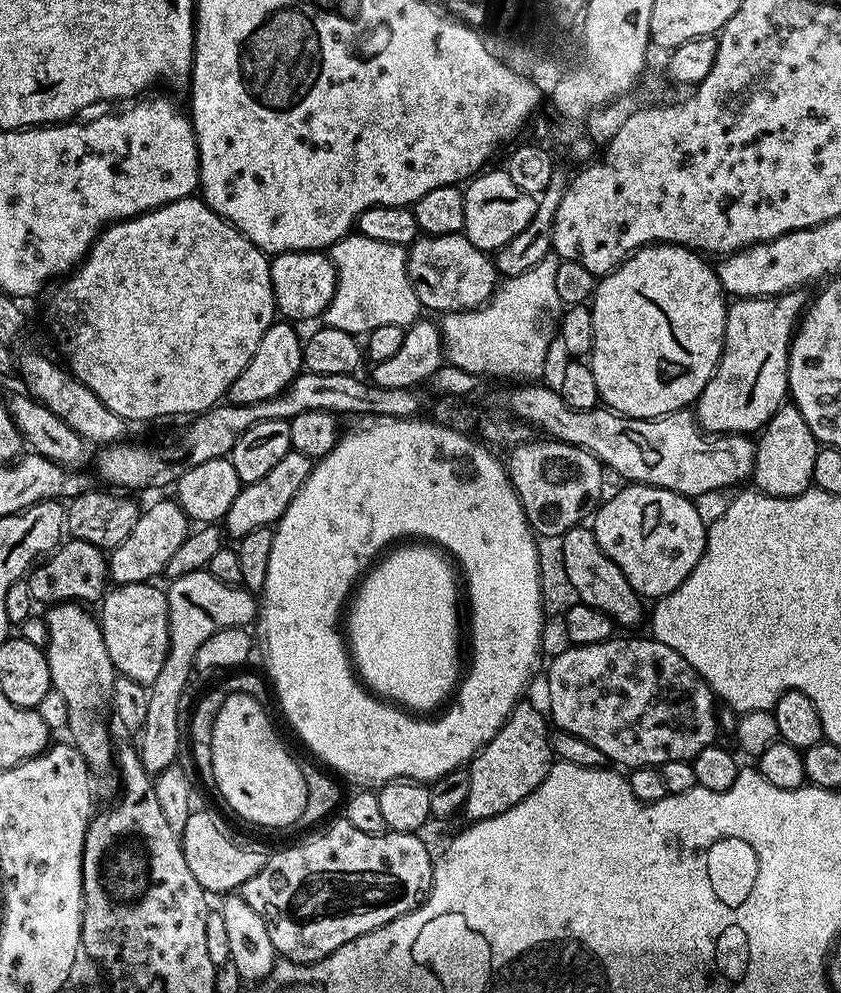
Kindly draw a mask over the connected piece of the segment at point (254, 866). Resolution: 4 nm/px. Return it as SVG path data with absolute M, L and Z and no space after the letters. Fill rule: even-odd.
M193 810L190 818L186 818L186 826L178 835L186 858L186 866L190 866L190 874L198 878L198 886L202 886L205 893L235 893L243 889L245 882L254 878L254 874L258 874L258 870L262 870L264 865L265 857L235 844L231 834L220 825L219 818L212 812Z

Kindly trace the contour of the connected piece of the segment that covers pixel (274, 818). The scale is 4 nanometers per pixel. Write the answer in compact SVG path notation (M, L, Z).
M241 692L225 695L222 710L214 718L214 788L242 819L264 828L284 828L287 824L295 825L302 810L306 810L308 787L302 764L284 749L267 710L260 703L257 697Z

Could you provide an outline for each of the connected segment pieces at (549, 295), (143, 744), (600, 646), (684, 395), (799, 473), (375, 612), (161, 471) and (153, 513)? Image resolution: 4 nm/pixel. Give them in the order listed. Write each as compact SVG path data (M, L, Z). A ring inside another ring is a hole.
M550 254L538 262L538 266L530 266L526 274L509 276L497 287L492 297L478 308L470 308L467 312L450 312L439 321L440 336L444 339L444 354L447 363L461 367L464 371L481 378L487 376L524 376L520 378L540 378L544 372L544 363L548 360L548 347L554 344L554 332L548 328L540 328L543 324L553 323L554 317L561 311L562 303L558 298L556 285L560 257Z
M208 571L182 574L166 588L168 594L168 629L170 642L166 662L158 678L148 688L150 706L146 722L139 733L138 751L142 766L149 774L159 774L177 763L176 755L182 752L182 716L180 703L188 688L188 679L194 676L198 646L223 628L243 628L251 625L258 616L258 600L243 586L218 582Z
M632 636L629 640L619 640L613 638L606 642L598 642L594 646L575 646L565 647L565 652L560 652L548 664L548 708L550 720L553 725L561 732L569 732L578 738L582 738L586 742L591 742L593 746L598 746L598 750L602 750L605 761L611 762L613 765L625 764L625 769L646 768L649 766L659 766L666 762L678 762L679 760L687 760L691 762L698 754L702 754L702 750L713 747L717 743L716 732L718 733L718 705L717 697L714 695L708 683L696 673L694 666L690 666L690 662L686 662L686 658L682 658L682 654L678 654L670 646L666 646L662 642L645 638L639 640L638 637Z
M649 244L647 248L639 248L638 251L632 253L613 272L599 277L598 283L595 285L595 292L590 299L594 318L594 346L590 353L590 363L594 370L594 383L598 386L598 394L603 407L610 408L613 412L619 412L622 416L653 420L671 412L683 412L689 406L695 405L706 382L710 382L720 361L720 355L724 349L724 331L726 330L729 306L724 287L716 277L715 267L711 263L708 265L707 262L709 263L701 253L693 252L691 248L684 248L680 244Z
M785 403L772 415L770 422L759 433L755 445L756 461L750 477L751 483L756 483L753 484L755 491L764 492L768 496L800 496L813 487L818 441L795 404Z
M397 547L392 550L397 552L389 551L363 577L359 585L360 593L358 588L356 601L355 596L351 601L352 613L346 616L346 644L359 679L377 697L412 714L428 714L431 708L439 709L453 695L462 676L460 616L456 613L456 576L452 573L453 565L448 565L435 547L420 547L424 548Z
M304 370L301 371L299 376L294 378L294 382L290 382L290 386L286 390L282 390L280 394L275 396L274 398L266 398L266 402L254 402L253 404L229 404L227 402L221 402L216 405L214 408L209 408L207 412L201 412L189 419L187 421L188 424L184 429L180 432L180 437L177 438L173 444L128 444L129 442L121 442L119 444L109 444L107 446L101 447L99 449L100 452L95 453L94 456L94 464L96 460L96 472L101 476L102 479L105 480L105 485L108 486L116 486L112 484L118 484L119 489L128 490L124 488L160 488L163 484L168 484L168 486L175 485L176 479L182 475L186 470L190 470L190 466L198 466L198 462L206 462L210 458L225 458L231 453L232 447L234 446L234 442L238 442L238 438L242 438L242 434L246 434L246 430L250 430L250 426L254 426L258 422L266 422L267 420L286 420L290 421L298 414L306 414L306 410L326 410L327 412L335 412L337 414L343 414L343 412L365 412L366 415L372 416L368 418L391 418L394 420L403 420L405 418L416 418L421 415L420 407L424 404L424 396L420 393L420 390L415 388L383 388L382 386L378 386L377 384L373 384L369 382L367 379L359 380L359 375L356 374L314 374L313 372Z
M175 499L156 500L149 508L140 513L138 522L134 522L134 530L126 534L126 542L111 549L107 557L108 574L113 585L147 584L155 581L164 571L166 562L182 546L182 542L190 534L188 515L180 508Z

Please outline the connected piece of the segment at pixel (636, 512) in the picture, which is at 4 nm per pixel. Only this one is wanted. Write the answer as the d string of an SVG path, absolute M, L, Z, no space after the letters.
M628 482L620 487L624 488L618 489L612 497L609 495L595 509L590 527L594 538L598 538L600 549L611 558L614 566L618 566L618 570L622 570L622 574L626 574L632 589L641 598L655 602L662 596L670 595L678 586L682 586L682 582L692 573L694 566L698 566L698 558L702 558L706 550L708 524L700 517L699 510L692 505L695 503L682 494L649 484Z

